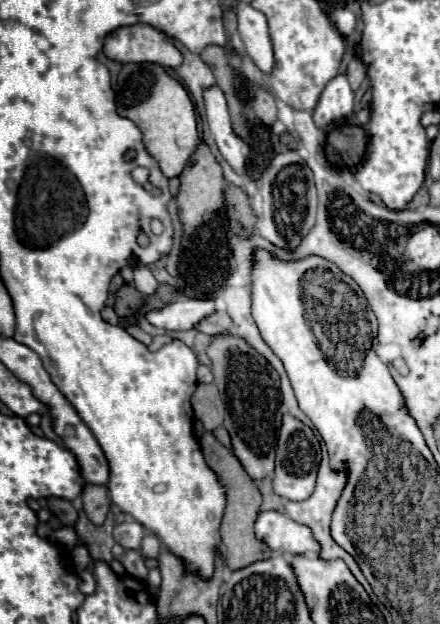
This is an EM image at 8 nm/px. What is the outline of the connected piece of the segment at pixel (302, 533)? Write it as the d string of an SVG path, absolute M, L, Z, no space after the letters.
M259 512L255 522L255 534L271 550L281 548L287 554L307 554L319 552L319 544L313 540L313 534L303 524L293 522L287 514L281 512Z

